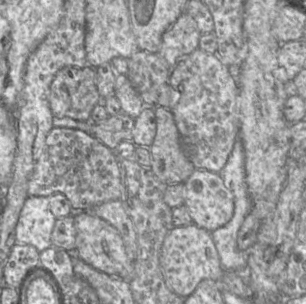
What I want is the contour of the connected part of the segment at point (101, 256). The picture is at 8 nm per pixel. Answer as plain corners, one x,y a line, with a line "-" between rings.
73,212
72,214
76,228
75,254
94,269
129,282
134,271
134,261
128,257
118,231
107,221
92,213

